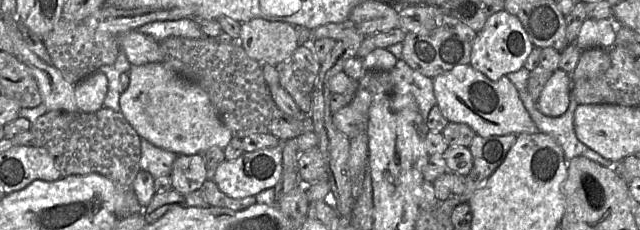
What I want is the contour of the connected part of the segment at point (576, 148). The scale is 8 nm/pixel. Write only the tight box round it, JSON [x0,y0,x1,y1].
[506,67,613,167]

